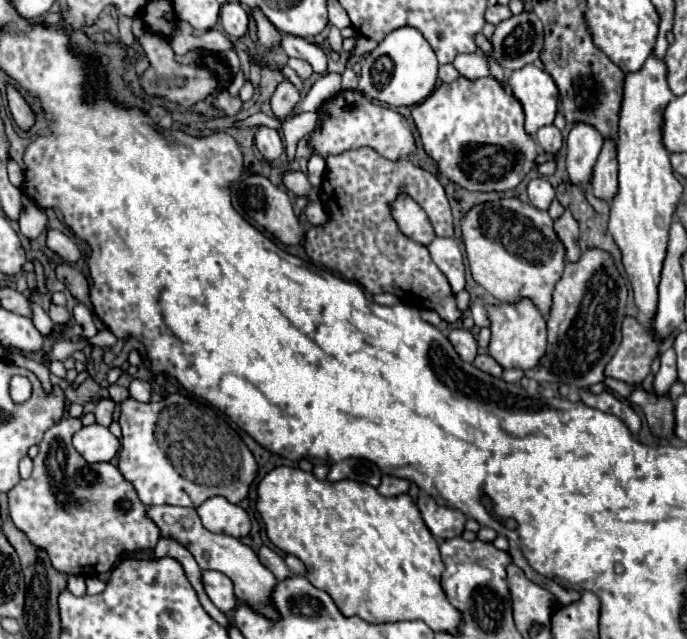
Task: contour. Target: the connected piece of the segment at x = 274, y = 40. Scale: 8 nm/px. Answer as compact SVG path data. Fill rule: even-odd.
M252 8L252 18L254 18L254 22L256 22L258 42L260 42L266 50L272 50L276 44L282 42L282 34L274 28L274 24L270 24L270 20L266 20L266 16L262 16L262 12L258 12L258 8Z

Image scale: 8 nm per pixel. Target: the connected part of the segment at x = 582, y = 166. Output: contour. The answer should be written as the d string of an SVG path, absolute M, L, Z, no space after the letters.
M574 124L566 140L566 172L572 184L588 186L590 172L594 172L594 160L602 150L602 136L588 124Z

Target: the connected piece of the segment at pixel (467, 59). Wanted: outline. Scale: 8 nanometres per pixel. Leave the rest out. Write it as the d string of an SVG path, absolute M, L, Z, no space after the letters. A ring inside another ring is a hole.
M462 54L462 56L456 56L452 64L454 64L454 68L462 76L466 76L470 80L476 80L480 76L488 76L490 74L488 62L482 56L478 56L478 54Z

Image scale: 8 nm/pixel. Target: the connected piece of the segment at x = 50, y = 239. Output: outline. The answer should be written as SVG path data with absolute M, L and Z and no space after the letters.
M52 228L46 230L46 246L70 264L80 258L80 252L78 252L76 244L68 236L64 236L60 230L52 230Z

